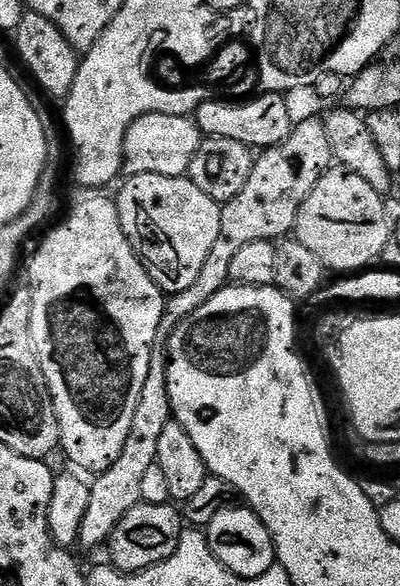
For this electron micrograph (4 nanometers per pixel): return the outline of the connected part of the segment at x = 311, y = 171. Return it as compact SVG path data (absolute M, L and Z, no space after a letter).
M324 119L305 120L294 123L293 132L283 141L264 149L254 159L251 178L247 178L247 186L235 194L226 204L221 205L221 221L219 222L219 238L215 238L215 246L211 254L207 254L207 262L203 262L203 270L199 270L199 278L187 290L172 293L167 300L167 310L159 322L157 343L151 350L151 366L147 370L147 382L143 382L143 394L139 394L139 406L135 406L135 419L131 421L131 434L127 434L127 442L123 442L123 454L115 458L115 462L106 472L100 473L91 484L91 502L87 506L87 514L83 514L80 547L97 548L106 543L112 536L119 522L137 504L142 503L141 491L143 478L147 469L157 462L159 437L167 422L173 419L171 394L167 386L167 370L169 369L169 339L171 334L183 323L203 302L215 298L219 290L229 283L229 267L231 258L235 258L235 250L247 246L247 242L260 240L280 241L288 237L297 227L299 210L305 199L311 194L313 187L321 181L322 176L330 171L334 163L333 151L329 145L329 133Z

